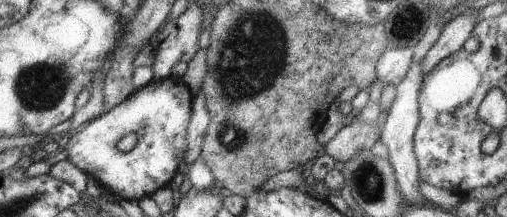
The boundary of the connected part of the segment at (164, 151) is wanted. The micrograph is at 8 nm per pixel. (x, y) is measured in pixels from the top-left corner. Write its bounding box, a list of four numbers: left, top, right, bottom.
[67,77,194,201]

